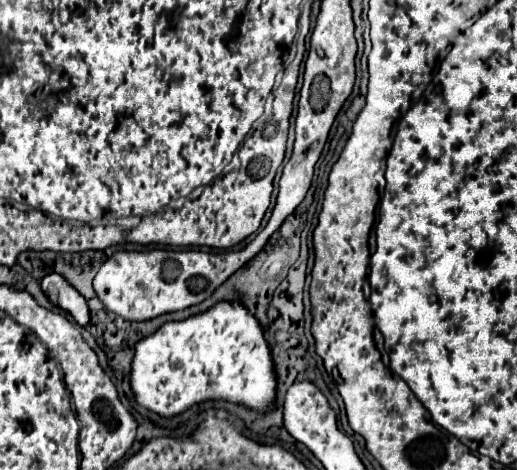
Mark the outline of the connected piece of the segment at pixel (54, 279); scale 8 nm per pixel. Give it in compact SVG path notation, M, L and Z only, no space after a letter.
M52 272L48 276L44 276L44 280L40 280L42 290L46 292L46 296L58 304L60 308L64 308L68 314L72 314L72 318L80 324L86 326L90 312L88 312L88 304L86 300L76 292L76 288L72 288L64 276Z

